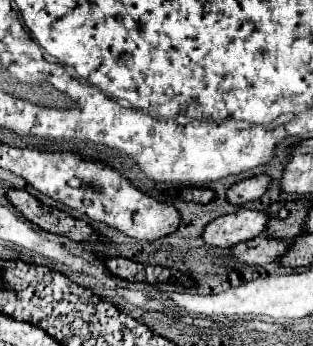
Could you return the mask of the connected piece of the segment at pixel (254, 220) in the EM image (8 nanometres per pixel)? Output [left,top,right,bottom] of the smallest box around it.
[202,209,266,247]

